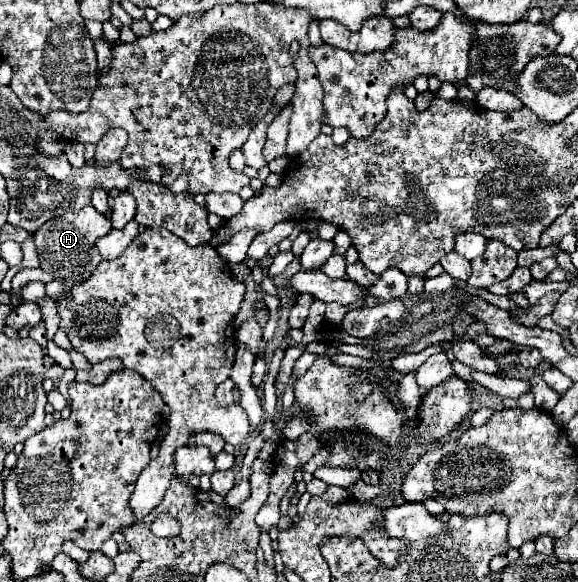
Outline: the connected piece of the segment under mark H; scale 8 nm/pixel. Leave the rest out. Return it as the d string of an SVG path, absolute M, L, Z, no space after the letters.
M90 204L80 210L72 210L72 212L58 216L58 218L48 220L34 234L36 250L38 250L38 258L40 258L40 268L50 272L56 280L64 280L66 290L70 290L76 282L86 280L90 276L90 272L98 266L98 262L102 260L98 250L94 248L94 242L96 242L96 238L108 234L110 228L112 226L110 226L108 216L96 212L96 208L92 208Z

